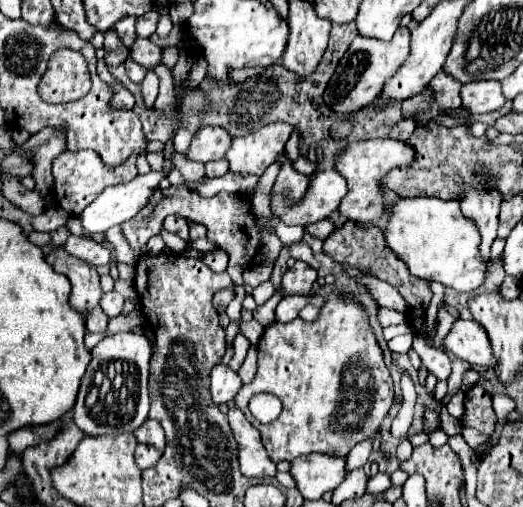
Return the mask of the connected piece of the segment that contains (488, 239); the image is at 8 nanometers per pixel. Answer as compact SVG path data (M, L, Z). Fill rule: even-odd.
M468 190L466 198L460 202L462 214L468 220L474 220L478 232L480 232L480 250L482 260L490 262L490 246L496 240L496 228L498 228L498 212L500 212L502 196L496 190Z

